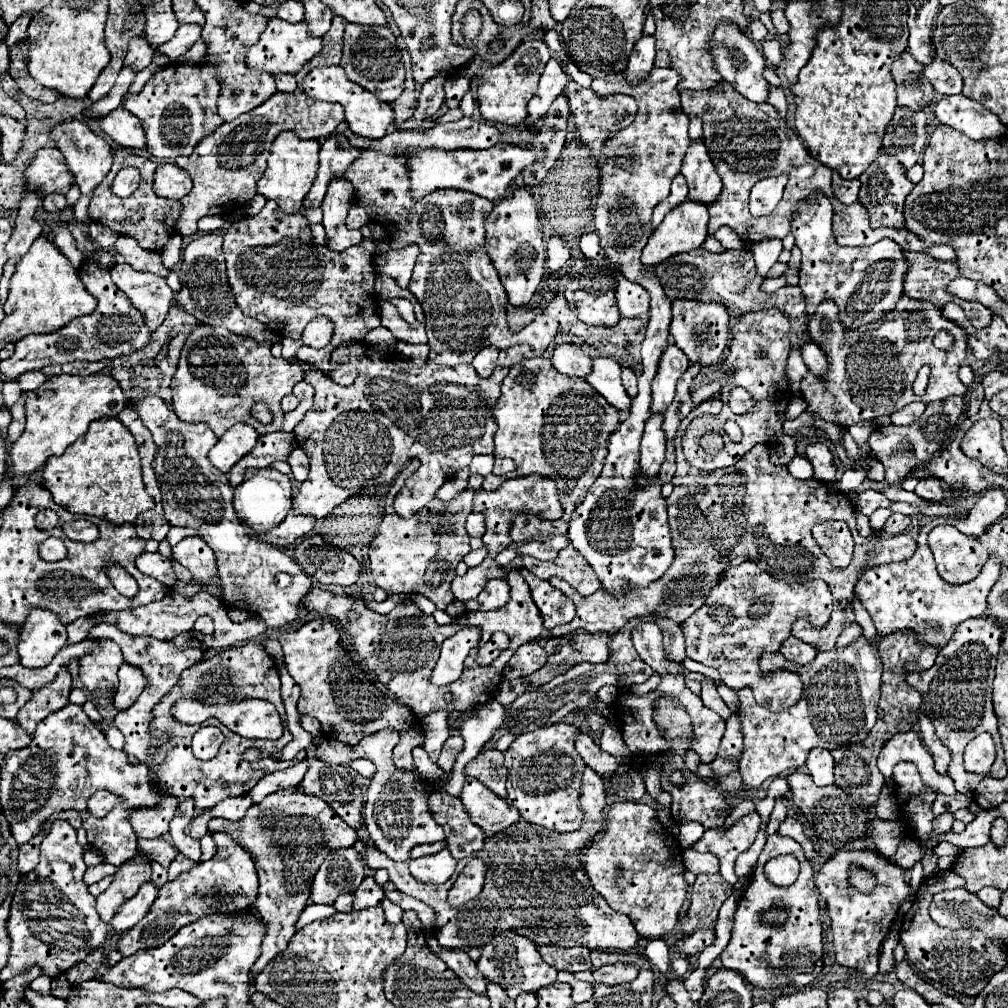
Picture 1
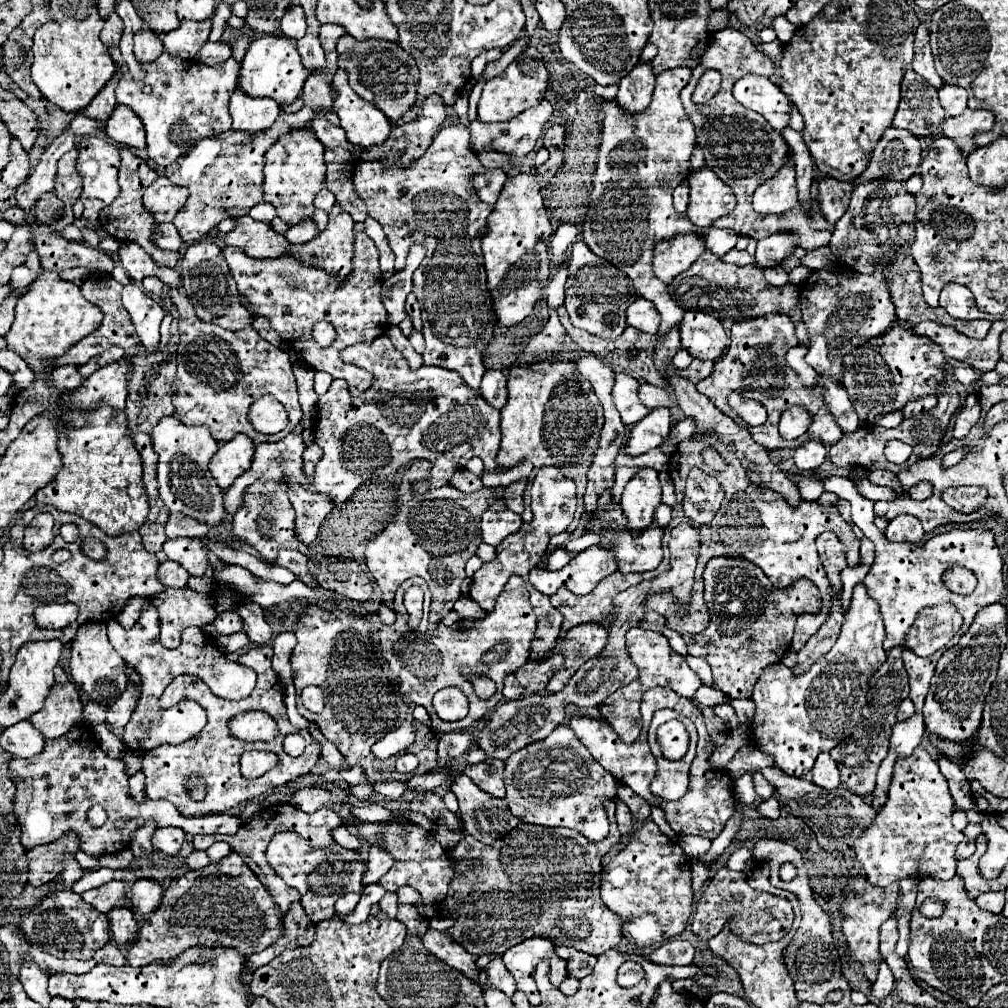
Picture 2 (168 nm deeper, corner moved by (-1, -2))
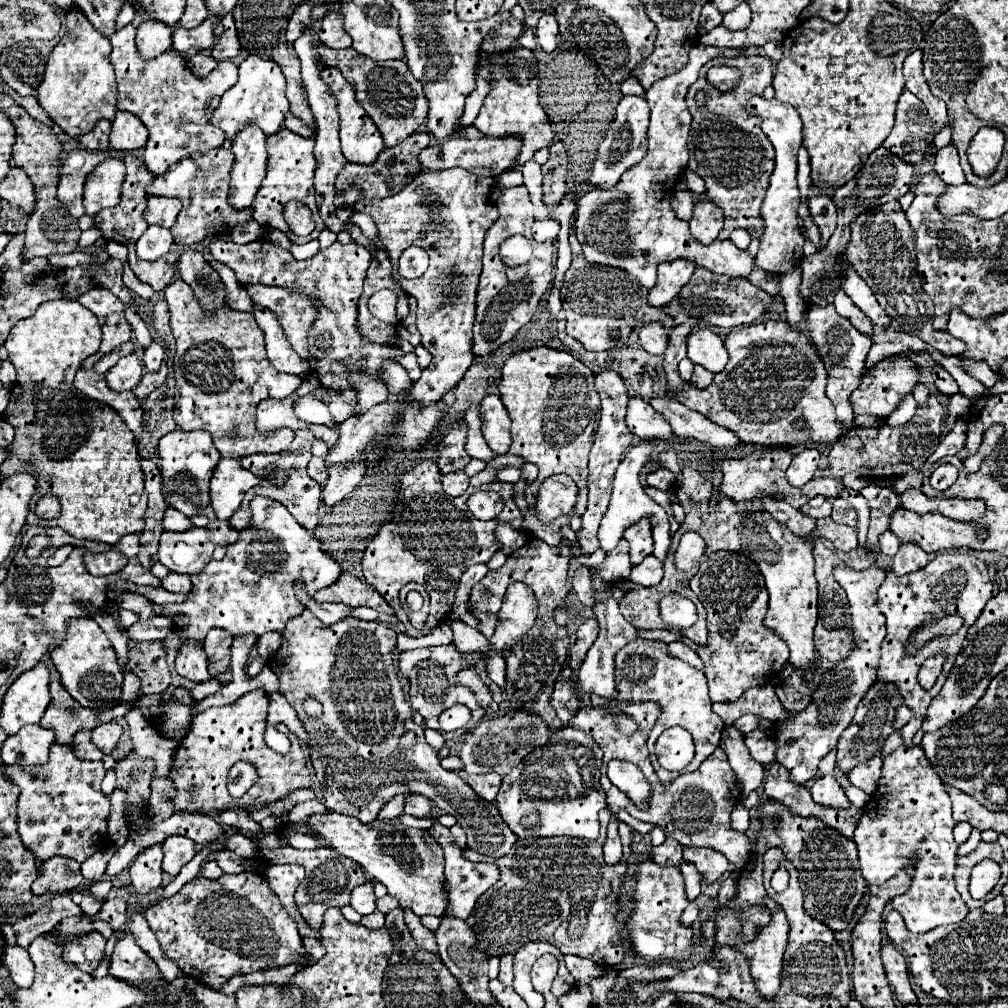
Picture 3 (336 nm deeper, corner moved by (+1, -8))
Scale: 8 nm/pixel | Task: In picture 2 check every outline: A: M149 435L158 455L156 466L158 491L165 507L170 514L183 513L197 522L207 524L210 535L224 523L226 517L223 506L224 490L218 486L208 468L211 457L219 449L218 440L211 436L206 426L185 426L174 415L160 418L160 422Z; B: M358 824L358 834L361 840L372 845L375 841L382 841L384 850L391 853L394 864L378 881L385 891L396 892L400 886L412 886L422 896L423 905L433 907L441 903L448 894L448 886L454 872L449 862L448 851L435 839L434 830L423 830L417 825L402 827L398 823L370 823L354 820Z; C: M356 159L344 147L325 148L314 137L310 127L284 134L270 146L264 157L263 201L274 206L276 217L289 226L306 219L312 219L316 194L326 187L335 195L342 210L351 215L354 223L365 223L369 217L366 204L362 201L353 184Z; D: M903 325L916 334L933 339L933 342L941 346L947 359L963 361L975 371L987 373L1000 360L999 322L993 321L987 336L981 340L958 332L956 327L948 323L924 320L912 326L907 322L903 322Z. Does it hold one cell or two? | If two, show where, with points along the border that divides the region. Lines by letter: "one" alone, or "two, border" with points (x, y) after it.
A: one
B: one
C: two, border (326, 148), (323, 156), (325, 161), (325, 186)
D: one

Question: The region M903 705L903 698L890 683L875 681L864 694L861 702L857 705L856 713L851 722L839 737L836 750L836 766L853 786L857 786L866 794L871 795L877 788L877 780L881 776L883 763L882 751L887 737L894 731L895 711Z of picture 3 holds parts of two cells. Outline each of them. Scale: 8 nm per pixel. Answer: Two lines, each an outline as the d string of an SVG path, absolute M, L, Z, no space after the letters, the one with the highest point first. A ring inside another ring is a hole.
M875 681L864 694L861 702L857 705L856 713L851 722L839 737L836 750L836 766L843 774L848 775L857 764L871 759L878 752L878 748L884 745L887 737L894 731L895 711L903 705L903 698L890 683Z
M883 747L878 748L878 752L865 762L857 764L847 778L853 786L857 786L866 794L871 795L877 788L877 780L881 776L881 767L883 763Z

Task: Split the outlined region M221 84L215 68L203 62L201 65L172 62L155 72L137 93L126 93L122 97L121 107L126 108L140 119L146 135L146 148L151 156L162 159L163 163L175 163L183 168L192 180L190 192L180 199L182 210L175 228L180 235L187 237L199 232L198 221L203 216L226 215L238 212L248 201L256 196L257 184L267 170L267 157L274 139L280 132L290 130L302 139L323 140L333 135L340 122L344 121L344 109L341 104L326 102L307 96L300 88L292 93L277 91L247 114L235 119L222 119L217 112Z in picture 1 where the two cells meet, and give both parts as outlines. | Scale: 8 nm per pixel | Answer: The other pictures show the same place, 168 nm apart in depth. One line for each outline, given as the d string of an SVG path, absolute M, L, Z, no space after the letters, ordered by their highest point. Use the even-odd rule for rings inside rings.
M172 62L155 72L140 92L126 93L121 107L140 119L151 156L162 159L163 163L175 163L175 158L192 154L200 140L212 135L226 121L217 112L220 92L219 78L215 68L209 64Z
M298 88L292 93L277 91L247 114L224 121L212 135L196 144L192 154L175 158L175 164L189 174L193 183L190 192L180 199L182 210L176 231L187 237L199 232L198 221L203 216L226 215L226 210L241 211L257 194L258 181L267 170L270 147L280 132L290 130L302 139L323 140L333 135L344 116L341 104L311 98Z

